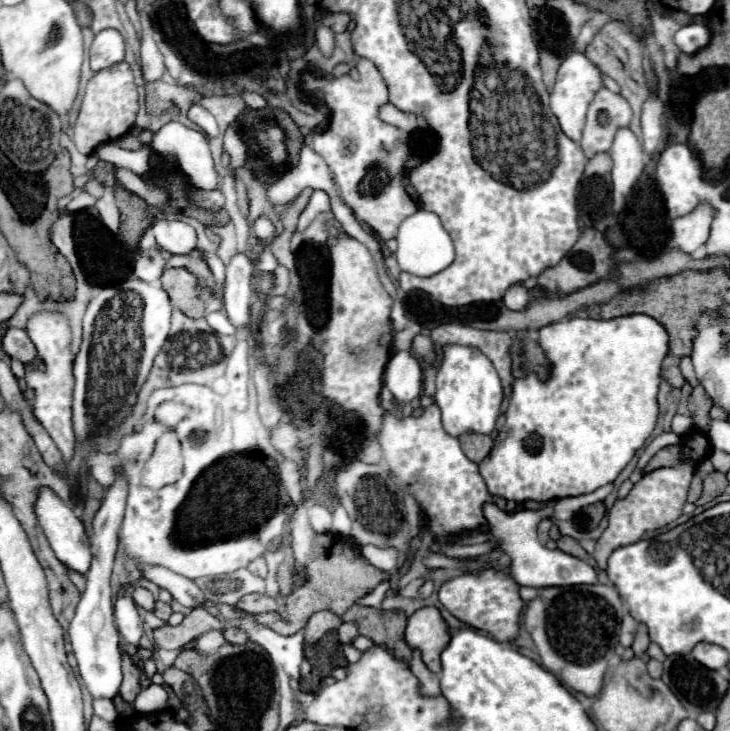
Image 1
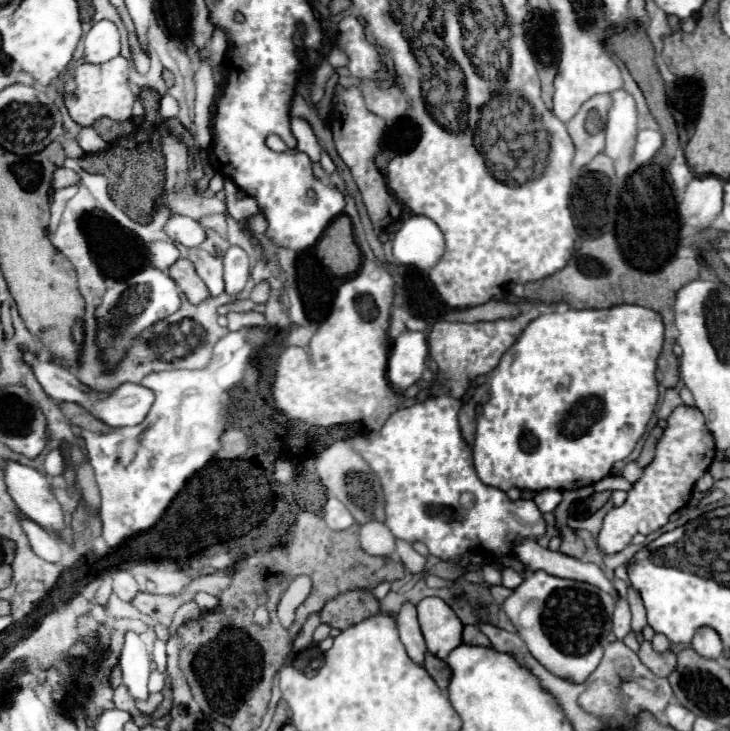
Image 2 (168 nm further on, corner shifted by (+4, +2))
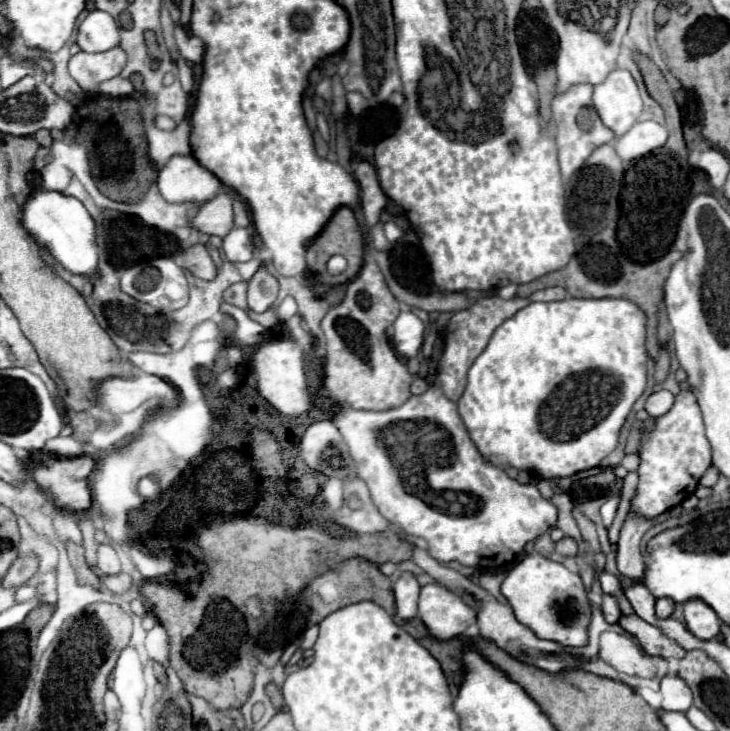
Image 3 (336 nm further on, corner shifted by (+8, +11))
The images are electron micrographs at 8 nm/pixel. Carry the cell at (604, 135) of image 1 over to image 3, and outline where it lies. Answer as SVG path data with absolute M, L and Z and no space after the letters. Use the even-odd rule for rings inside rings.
M572 85L566 93L556 93L552 99L552 119L554 119L554 139L558 145L560 173L564 183L568 183L570 177L584 165L584 161L596 147L614 141L614 131L606 129L606 125L600 121L592 105L590 85Z

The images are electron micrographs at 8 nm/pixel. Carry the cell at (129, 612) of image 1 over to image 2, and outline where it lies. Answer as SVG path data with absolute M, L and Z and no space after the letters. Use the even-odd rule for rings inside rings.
M130 630L126 632L124 638L126 640L120 656L122 682L128 686L134 700L146 700L146 684L148 684L148 674L152 670L150 654L136 632Z

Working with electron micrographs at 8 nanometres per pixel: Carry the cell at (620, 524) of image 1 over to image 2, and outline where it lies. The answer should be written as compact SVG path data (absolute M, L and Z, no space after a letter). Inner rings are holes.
M678 406L668 418L668 426L656 446L656 458L652 464L646 466L642 478L632 484L626 502L622 506L614 506L604 516L602 530L596 538L598 550L602 554L618 554L632 542L634 534L650 534L662 528L672 512L688 504L694 482L708 470L710 462L714 460L714 452L714 438L710 430L706 430L702 412L698 408Z

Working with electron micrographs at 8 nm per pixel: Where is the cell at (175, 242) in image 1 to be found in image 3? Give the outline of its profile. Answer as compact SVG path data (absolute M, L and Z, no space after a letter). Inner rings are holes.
M226 193L216 195L212 201L204 203L198 215L192 219L192 225L206 235L224 237L234 225L234 211L232 211L232 197Z

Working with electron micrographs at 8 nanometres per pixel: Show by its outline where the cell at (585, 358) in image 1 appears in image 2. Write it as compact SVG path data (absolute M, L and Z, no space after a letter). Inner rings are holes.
M622 304L612 306L606 310L566 310L566 312L552 312L542 314L536 320L528 324L528 328L522 332L520 340L502 356L496 370L488 374L488 386L490 386L490 400L484 404L482 416L476 416L478 428L476 428L476 440L474 440L474 466L478 472L478 478L488 484L496 486L500 490L520 488L520 490L576 490L582 486L592 486L604 476L610 476L612 466L618 460L624 460L636 446L636 442L644 436L646 426L654 414L656 402L658 402L658 382L656 382L656 360L662 352L664 344L664 322L662 316L650 308Z

